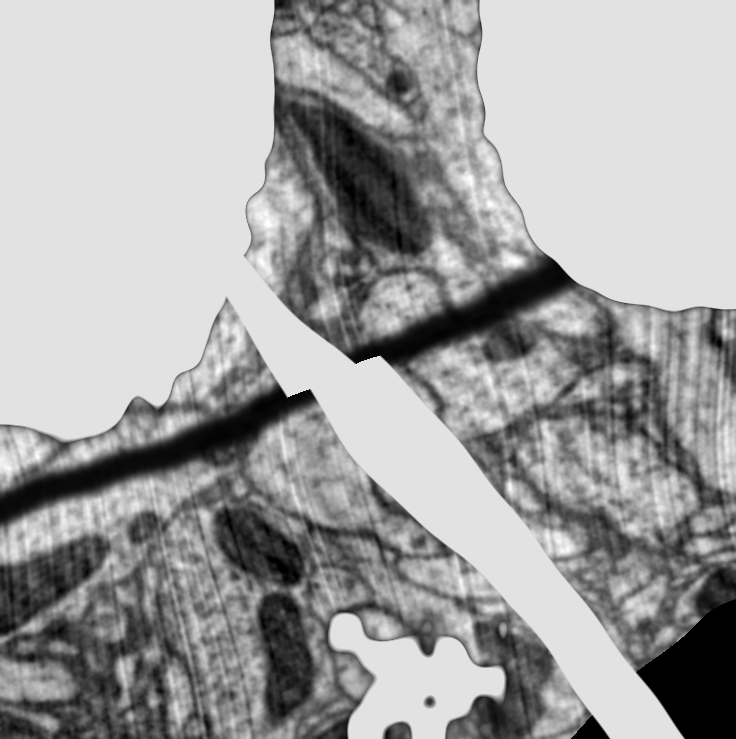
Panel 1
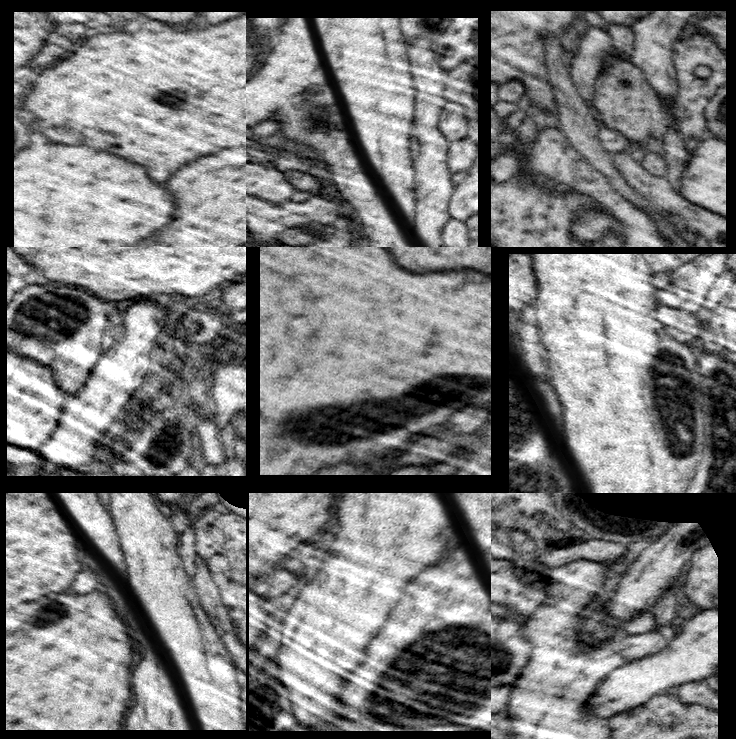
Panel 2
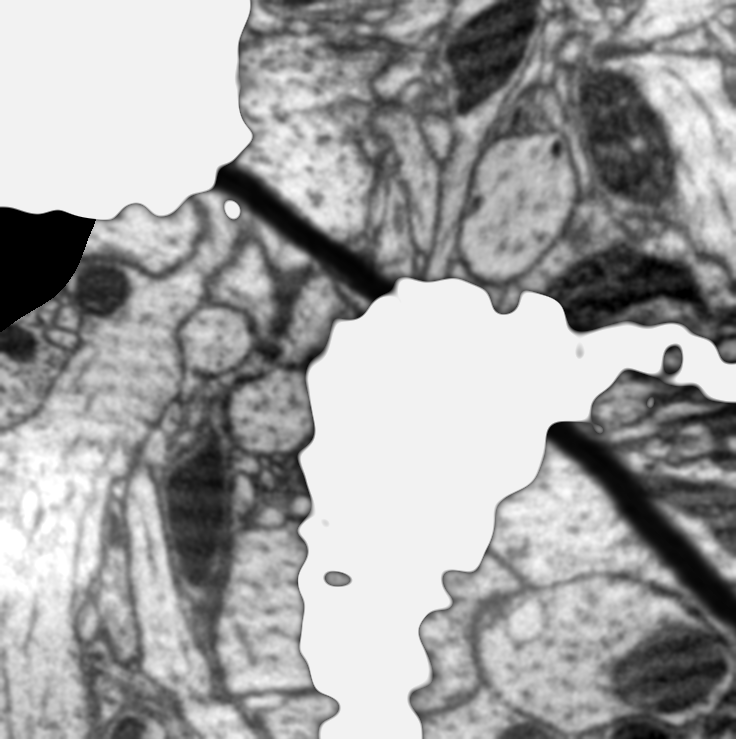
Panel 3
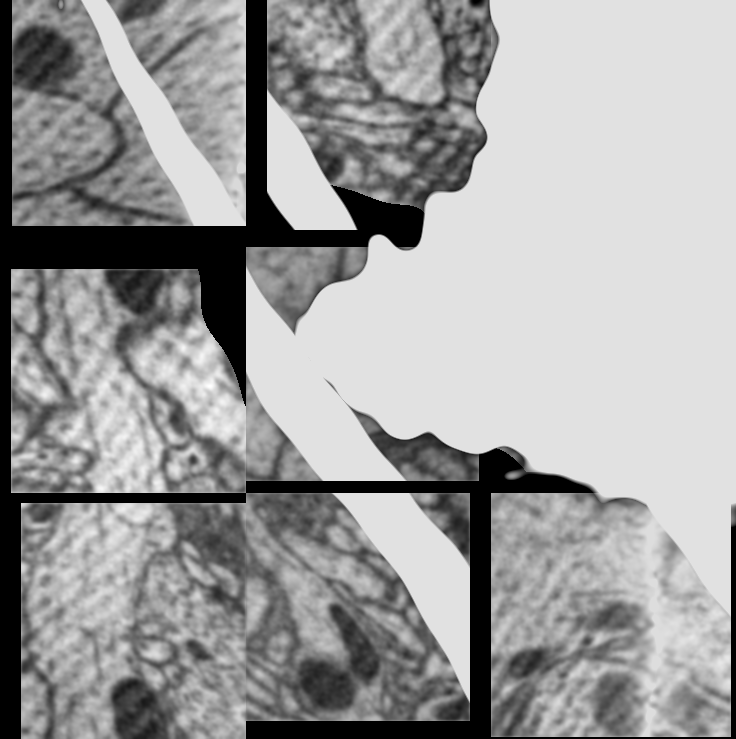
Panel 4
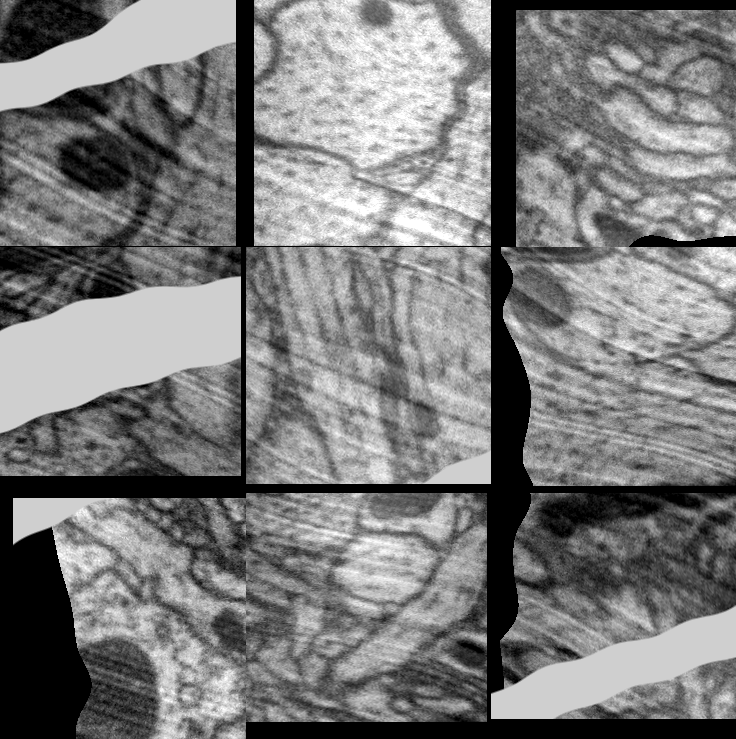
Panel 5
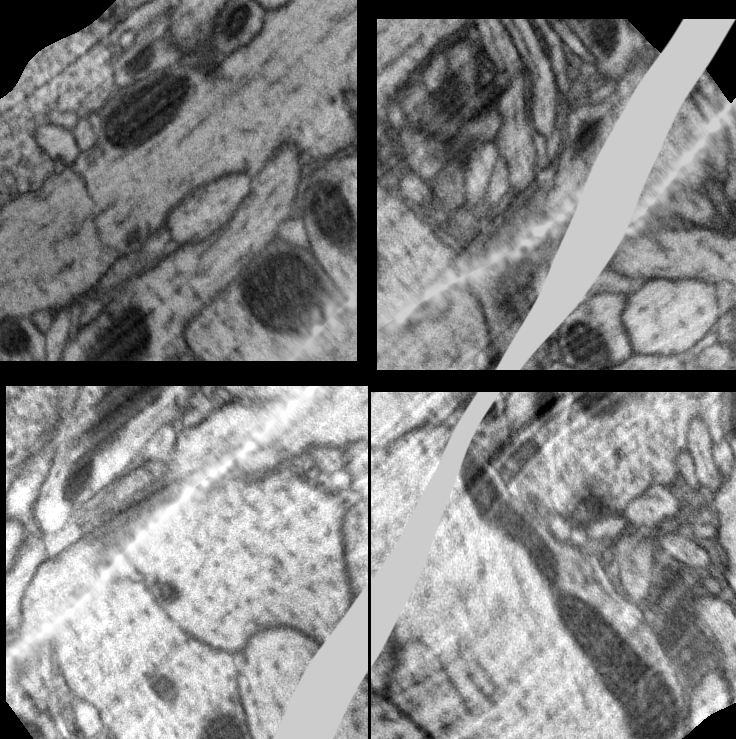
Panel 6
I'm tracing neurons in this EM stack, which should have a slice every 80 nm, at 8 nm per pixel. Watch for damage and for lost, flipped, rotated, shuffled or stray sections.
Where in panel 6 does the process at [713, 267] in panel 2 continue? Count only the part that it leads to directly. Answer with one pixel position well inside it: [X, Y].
[59, 142]

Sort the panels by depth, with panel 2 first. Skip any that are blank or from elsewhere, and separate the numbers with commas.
2, 5, 6, 4, 1, 3

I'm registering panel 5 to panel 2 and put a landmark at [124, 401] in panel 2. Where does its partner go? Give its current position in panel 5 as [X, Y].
[482, 556]

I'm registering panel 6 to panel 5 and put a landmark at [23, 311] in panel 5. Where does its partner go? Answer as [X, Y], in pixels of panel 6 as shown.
[545, 481]

